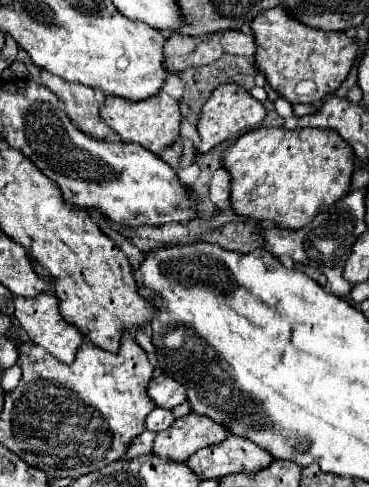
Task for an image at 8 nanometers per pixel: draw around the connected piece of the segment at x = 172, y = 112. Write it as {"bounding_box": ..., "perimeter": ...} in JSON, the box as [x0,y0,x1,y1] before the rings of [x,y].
{"bounding_box":[99,91,181,153],"perimeter":[[[159,91],[157,95],[153,95],[153,99],[145,99],[141,103],[129,103],[127,99],[107,95],[103,107],[99,109],[99,115],[113,131],[119,133],[121,141],[139,143],[153,153],[159,153],[163,147],[171,145],[179,137],[179,123],[181,123],[179,101],[169,97],[165,91]]]}

